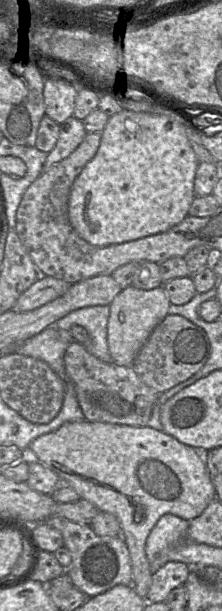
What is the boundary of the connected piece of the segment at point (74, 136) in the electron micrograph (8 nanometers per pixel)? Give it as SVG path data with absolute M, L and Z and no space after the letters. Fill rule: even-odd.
M69 117L59 124L59 137L53 150L48 153L42 167L42 172L47 172L54 164L67 158L84 140L86 130L82 121Z

